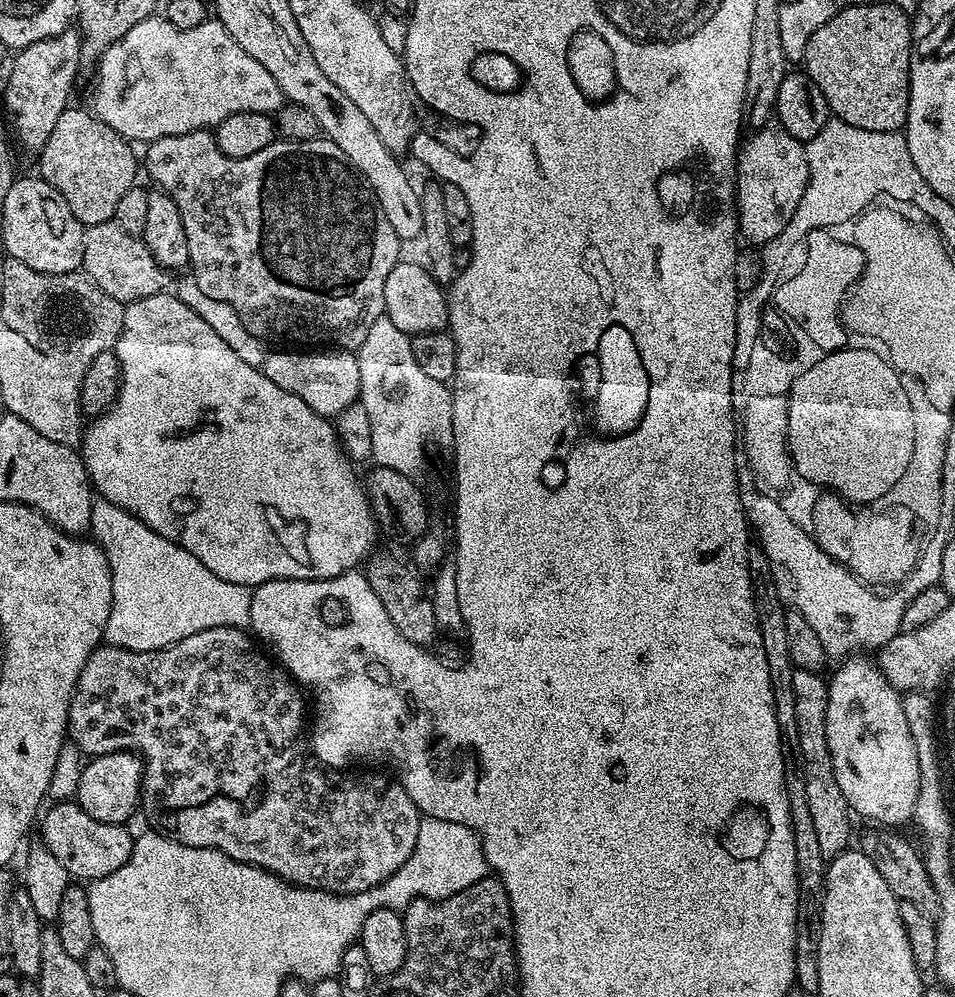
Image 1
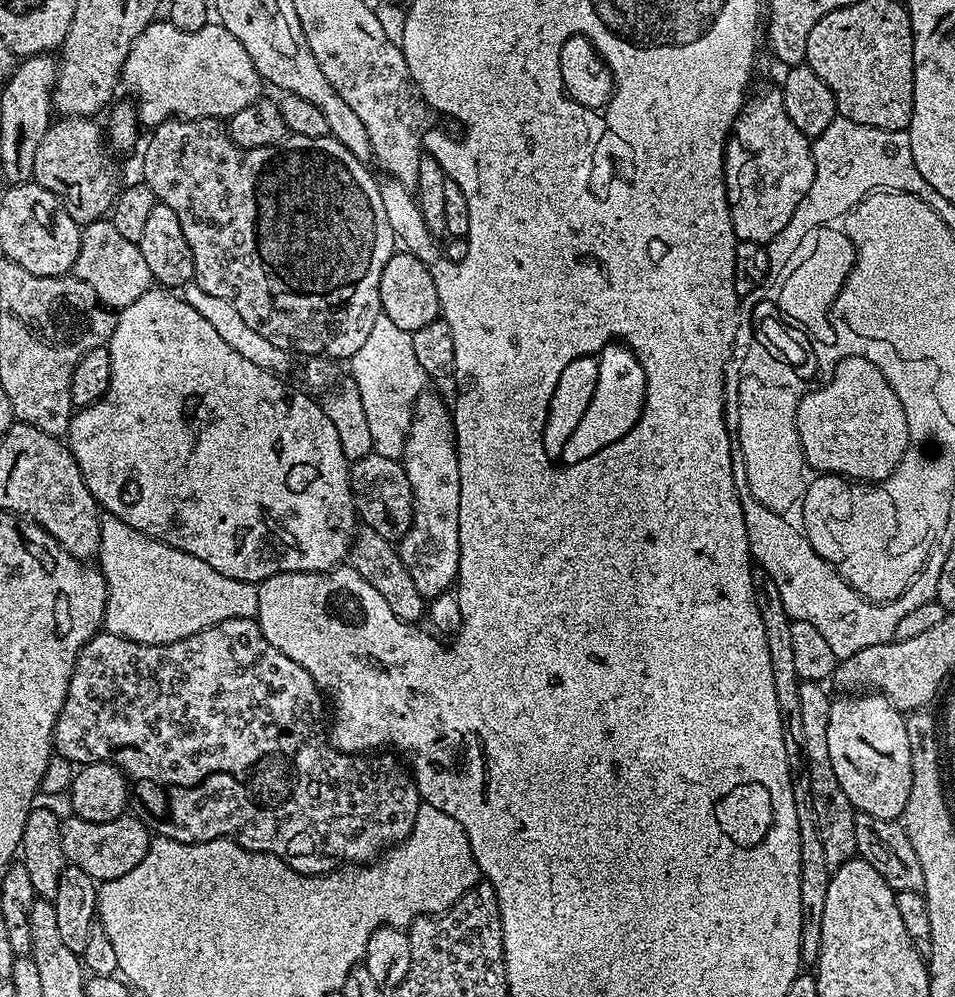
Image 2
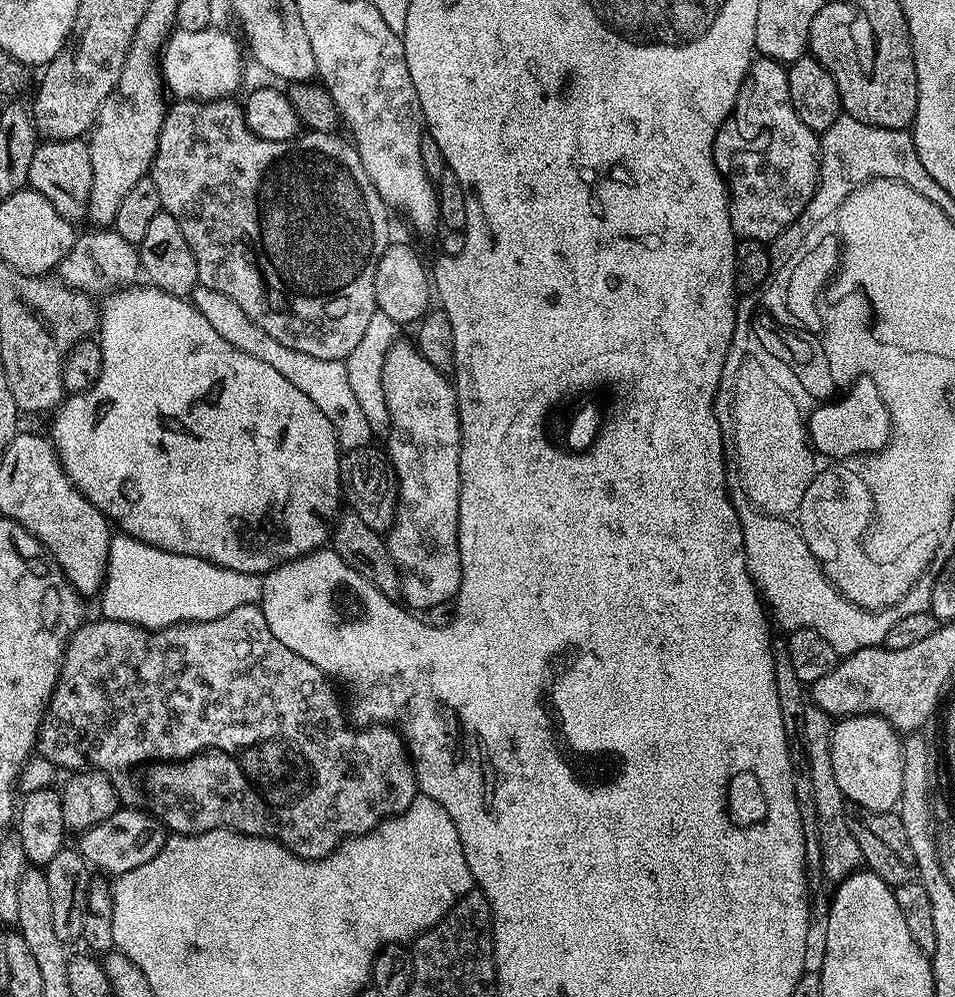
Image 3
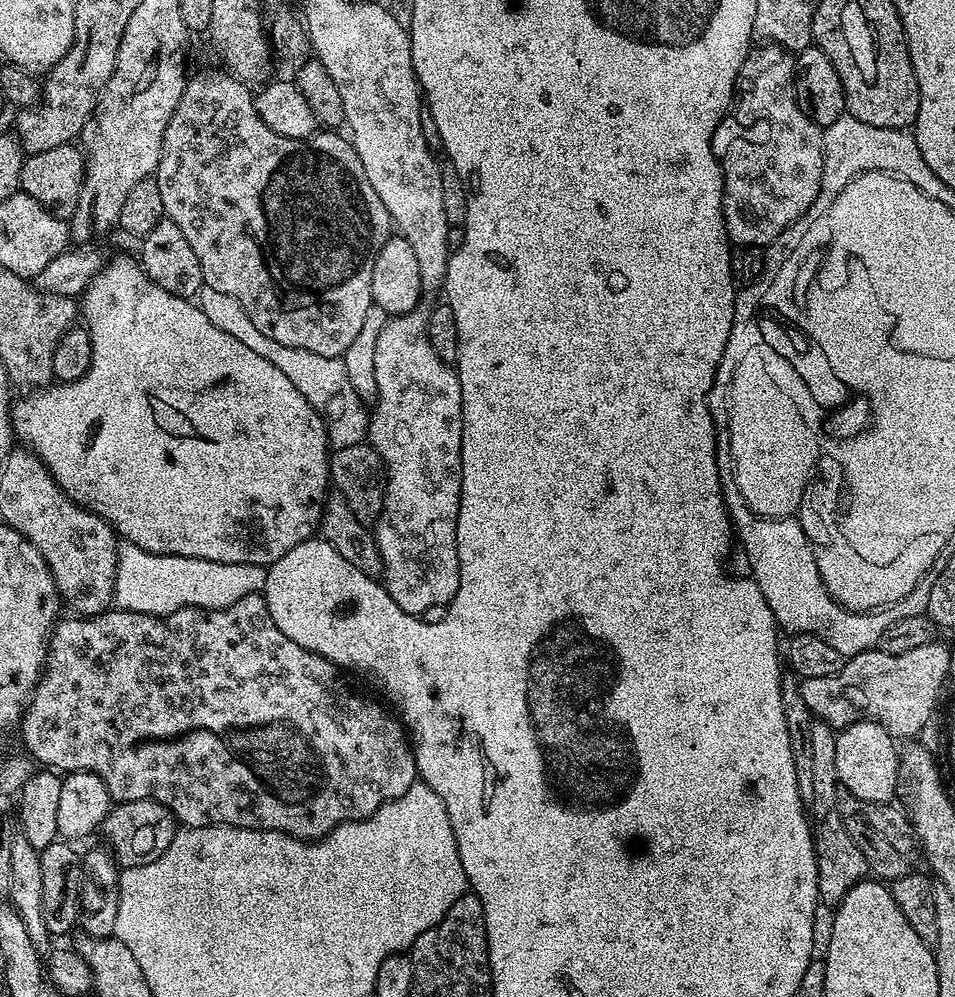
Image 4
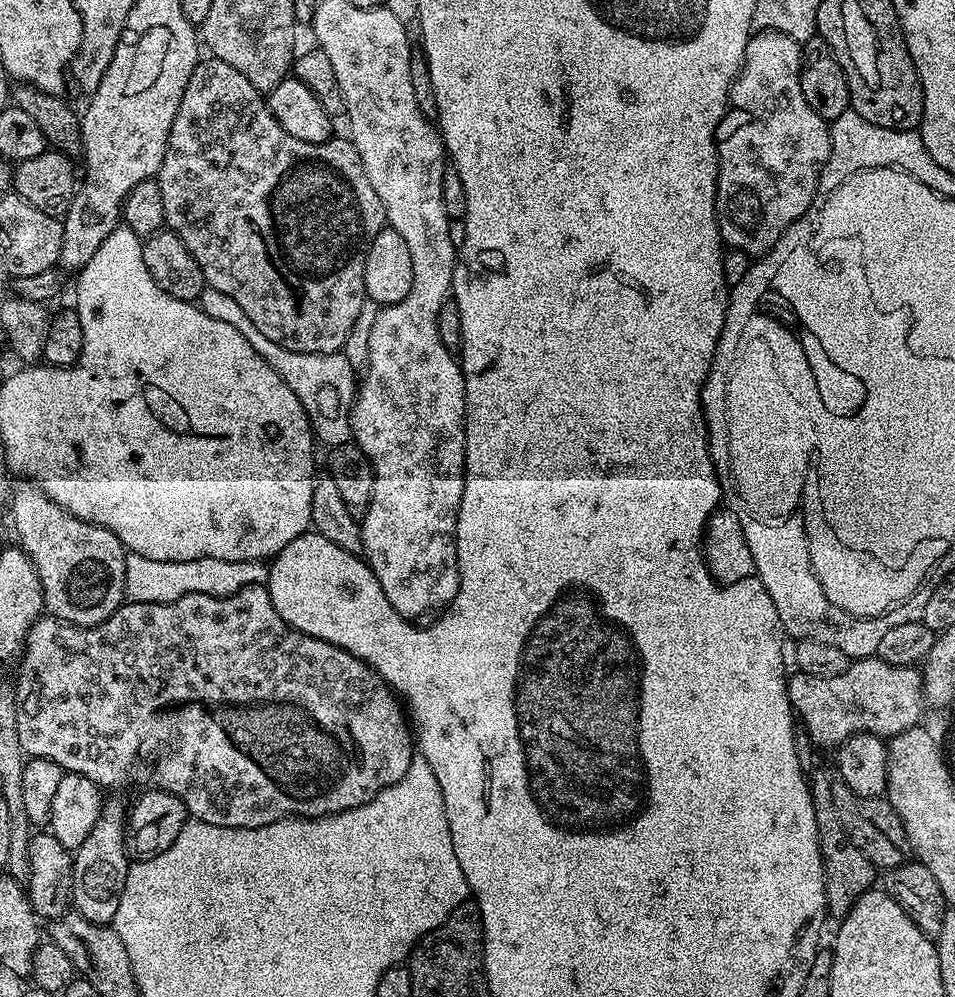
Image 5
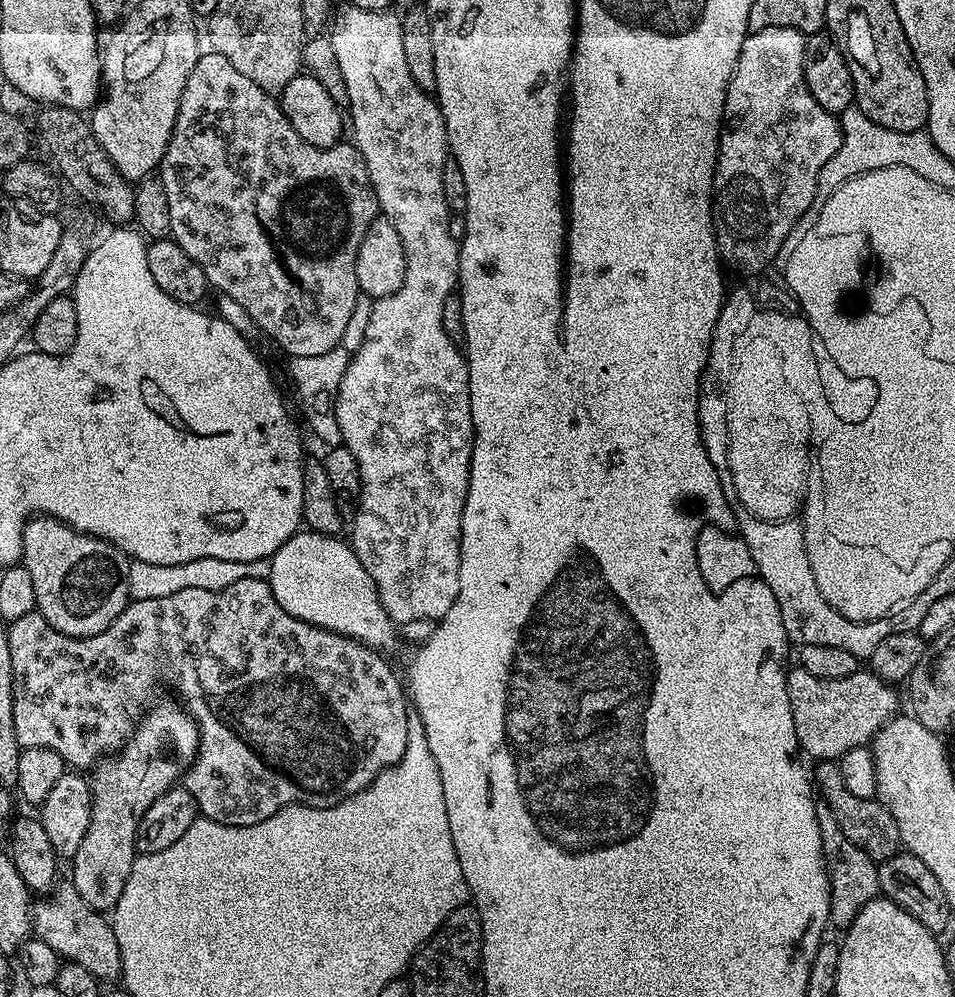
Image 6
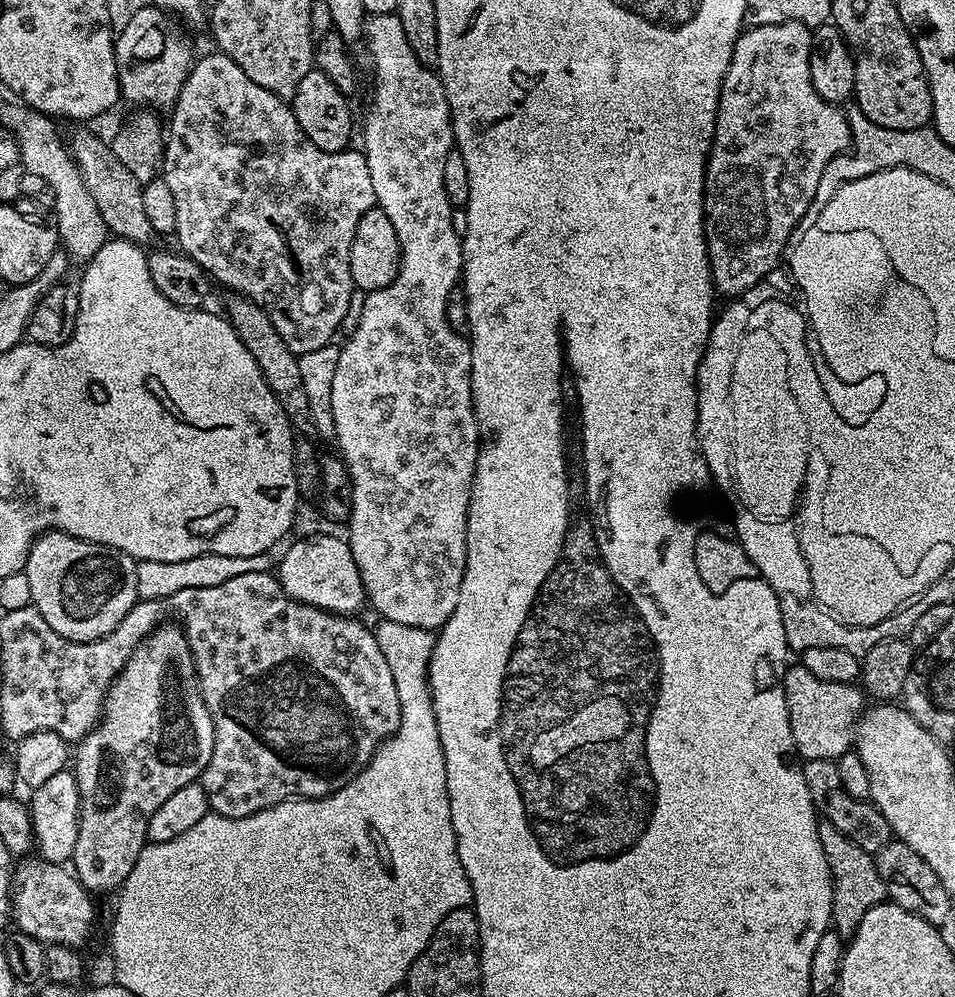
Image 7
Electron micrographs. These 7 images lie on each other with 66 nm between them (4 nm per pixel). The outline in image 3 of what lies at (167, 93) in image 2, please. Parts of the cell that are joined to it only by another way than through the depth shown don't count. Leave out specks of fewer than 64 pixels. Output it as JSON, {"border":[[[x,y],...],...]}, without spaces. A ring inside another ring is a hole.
{"border":[[[219,26],[193,32],[173,31],[159,55],[162,84],[180,102],[203,102],[235,97],[240,88],[244,64],[240,61],[242,44]]]}

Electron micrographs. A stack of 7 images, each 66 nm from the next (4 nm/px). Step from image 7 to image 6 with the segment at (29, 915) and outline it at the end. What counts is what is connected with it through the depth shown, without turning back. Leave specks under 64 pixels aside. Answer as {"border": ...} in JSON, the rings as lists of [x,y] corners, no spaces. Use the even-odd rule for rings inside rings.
{"border":[[[71,886],[57,887],[47,898],[35,905],[32,909],[32,931],[35,939],[46,942],[50,950],[54,950],[65,961],[82,966],[97,981],[121,979],[122,954],[118,950],[118,938],[114,938],[114,930],[107,915],[101,914],[95,908],[90,907],[78,894],[78,890]]]}

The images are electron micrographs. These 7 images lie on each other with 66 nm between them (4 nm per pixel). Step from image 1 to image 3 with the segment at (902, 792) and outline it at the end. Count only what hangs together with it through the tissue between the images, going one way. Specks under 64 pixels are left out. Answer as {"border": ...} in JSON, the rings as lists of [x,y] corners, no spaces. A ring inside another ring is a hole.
{"border":[[[875,714],[837,719],[832,729],[830,762],[834,762],[834,779],[838,781],[838,790],[842,790],[848,804],[857,804],[875,812],[891,812],[899,805],[903,788],[902,736],[889,720]]]}

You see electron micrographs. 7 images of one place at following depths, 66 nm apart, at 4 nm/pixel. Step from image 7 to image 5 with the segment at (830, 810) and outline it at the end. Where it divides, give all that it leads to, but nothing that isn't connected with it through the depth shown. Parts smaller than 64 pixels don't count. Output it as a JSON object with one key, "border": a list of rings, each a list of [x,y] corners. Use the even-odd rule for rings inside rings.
{"border":[[[839,778],[833,779],[831,785],[832,801],[838,814],[838,822],[842,822],[850,842],[854,842],[854,846],[858,846],[862,854],[866,854],[873,868],[887,870],[905,863],[910,856],[906,830],[891,802],[878,796],[854,794],[854,790],[850,790],[850,786],[846,786],[846,782],[842,782]]]}

